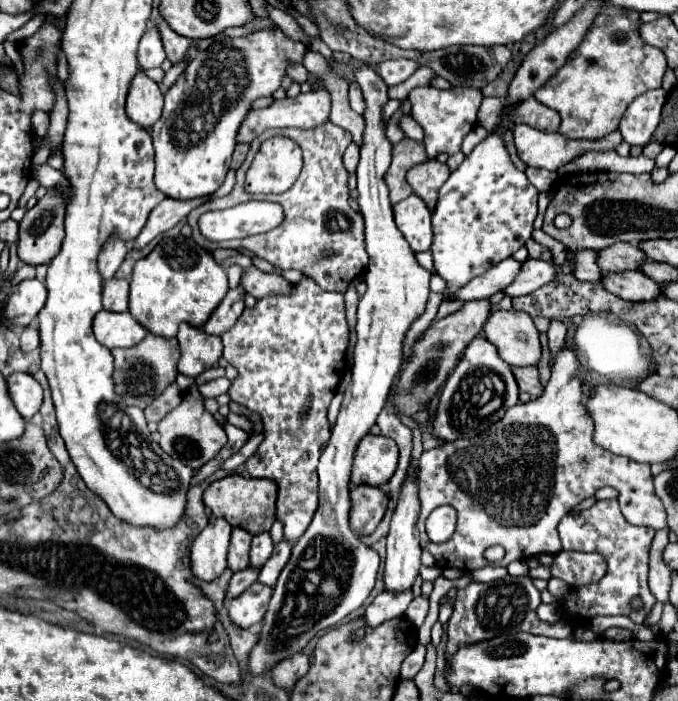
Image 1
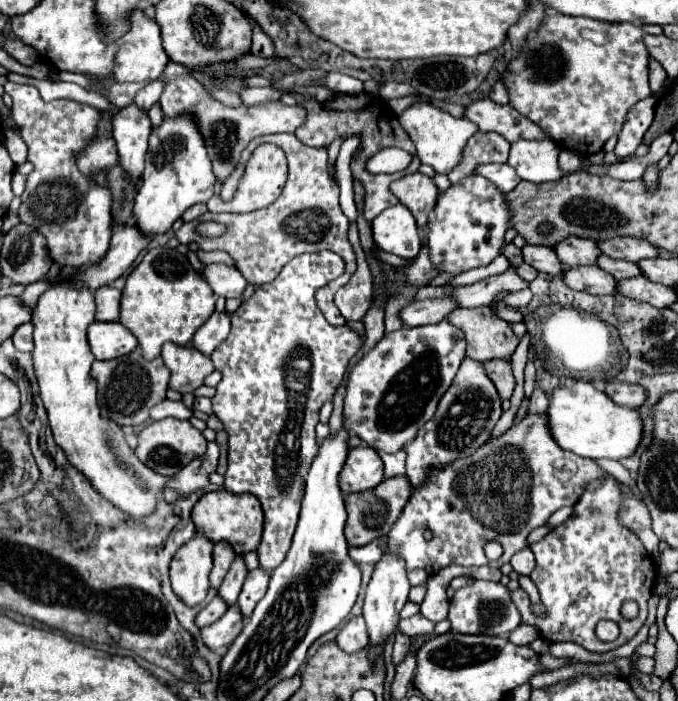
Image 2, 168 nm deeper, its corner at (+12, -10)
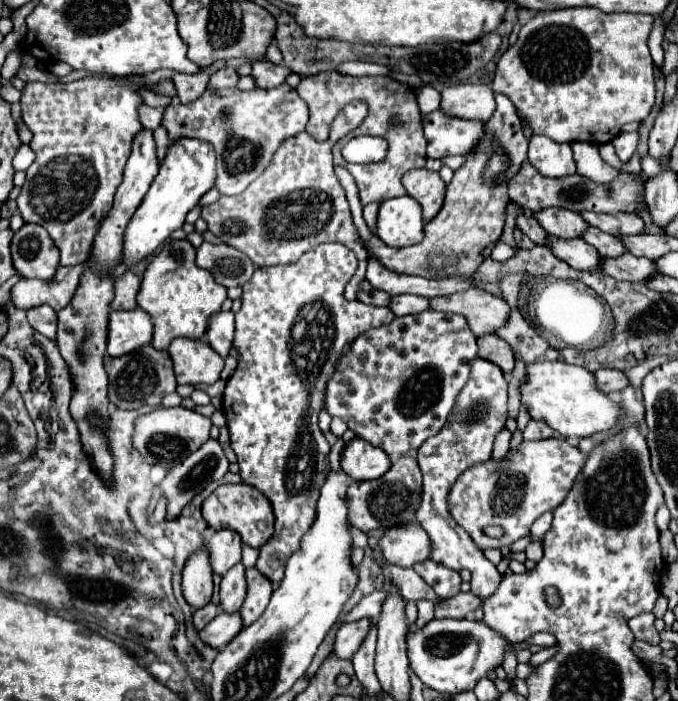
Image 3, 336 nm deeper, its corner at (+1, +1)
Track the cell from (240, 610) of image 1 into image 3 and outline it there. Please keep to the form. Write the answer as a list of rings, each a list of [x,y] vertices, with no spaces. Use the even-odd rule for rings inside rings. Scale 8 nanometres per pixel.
[[[221,611],[207,627],[199,631],[199,637],[211,647],[225,647],[239,631],[243,629],[243,621],[239,613],[225,613]]]

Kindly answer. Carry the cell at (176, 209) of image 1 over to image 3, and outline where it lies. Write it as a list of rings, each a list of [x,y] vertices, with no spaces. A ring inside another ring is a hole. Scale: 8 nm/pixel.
[[[83,261],[73,267],[59,267],[55,277],[49,281],[43,279],[21,279],[11,289],[11,299],[17,309],[31,309],[39,305],[49,305],[55,311],[67,307],[81,283],[81,275],[93,267],[91,261]]]

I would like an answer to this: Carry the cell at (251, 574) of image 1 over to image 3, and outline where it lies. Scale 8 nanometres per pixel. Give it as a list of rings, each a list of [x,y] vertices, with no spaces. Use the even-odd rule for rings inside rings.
[[[209,603],[209,605],[201,607],[201,609],[197,609],[195,615],[193,615],[195,627],[197,627],[197,629],[203,629],[219,611],[221,611],[221,605],[215,605],[215,603]]]

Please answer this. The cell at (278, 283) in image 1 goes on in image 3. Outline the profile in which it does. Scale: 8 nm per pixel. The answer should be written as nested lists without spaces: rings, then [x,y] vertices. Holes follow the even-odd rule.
[[[203,243],[197,249],[197,265],[211,271],[215,281],[225,287],[243,287],[255,271],[253,261],[245,253],[225,243]]]

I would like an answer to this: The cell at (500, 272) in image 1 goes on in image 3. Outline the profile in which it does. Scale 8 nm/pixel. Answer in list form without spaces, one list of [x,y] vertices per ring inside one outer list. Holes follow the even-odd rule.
[[[395,295],[391,297],[389,309],[397,315],[415,315],[415,313],[423,313],[429,309],[429,299],[427,297],[419,297],[419,295]]]

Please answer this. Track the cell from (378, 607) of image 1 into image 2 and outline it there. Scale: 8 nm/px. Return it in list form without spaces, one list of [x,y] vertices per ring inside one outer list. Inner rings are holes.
[[[362,616],[352,618],[352,620],[342,628],[342,632],[336,636],[336,644],[338,644],[344,652],[348,652],[348,654],[366,648],[366,646],[368,646],[368,630],[366,630],[364,618],[362,618]]]

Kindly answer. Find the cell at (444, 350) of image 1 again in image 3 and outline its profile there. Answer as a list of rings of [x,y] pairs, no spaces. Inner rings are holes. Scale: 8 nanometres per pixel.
[[[433,309],[419,315],[395,317],[391,325],[369,329],[353,341],[351,351],[343,357],[343,361],[339,361],[339,369],[327,385],[325,411],[333,417],[345,419],[357,437],[381,447],[387,455],[407,455],[409,451],[417,451],[425,439],[445,425],[445,419],[455,405],[455,397],[469,379],[469,369],[475,357],[477,339],[465,317]]]

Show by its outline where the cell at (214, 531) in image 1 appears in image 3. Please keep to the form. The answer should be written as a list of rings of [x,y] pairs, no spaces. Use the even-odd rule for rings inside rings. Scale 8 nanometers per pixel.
[[[197,549],[183,569],[183,595],[195,609],[205,607],[213,595],[213,569],[207,549]]]

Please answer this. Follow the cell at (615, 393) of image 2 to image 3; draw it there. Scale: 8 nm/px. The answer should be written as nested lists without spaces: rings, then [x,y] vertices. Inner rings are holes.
[[[599,369],[595,371],[595,377],[599,381],[599,389],[603,389],[607,395],[617,395],[619,389],[623,391],[629,385],[627,375],[617,369]]]

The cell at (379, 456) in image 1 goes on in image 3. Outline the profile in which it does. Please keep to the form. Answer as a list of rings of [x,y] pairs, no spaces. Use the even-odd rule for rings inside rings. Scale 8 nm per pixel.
[[[355,437],[343,449],[341,467],[355,481],[379,479],[381,475],[385,475],[389,471],[391,459],[383,449],[373,447],[371,443]]]

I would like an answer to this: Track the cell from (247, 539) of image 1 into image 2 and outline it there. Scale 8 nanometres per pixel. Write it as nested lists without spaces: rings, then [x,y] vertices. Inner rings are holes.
[[[216,542],[214,550],[212,550],[212,558],[214,558],[214,568],[210,572],[210,584],[214,588],[218,588],[226,576],[226,572],[230,570],[230,564],[236,558],[236,552],[232,550],[232,546],[228,542]]]

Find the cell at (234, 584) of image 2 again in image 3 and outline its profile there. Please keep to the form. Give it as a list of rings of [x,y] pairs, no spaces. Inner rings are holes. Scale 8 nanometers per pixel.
[[[237,563],[233,569],[229,569],[223,575],[221,581],[221,607],[227,613],[239,611],[243,601],[245,601],[245,593],[247,593],[247,581],[245,581],[245,567],[241,563]]]

